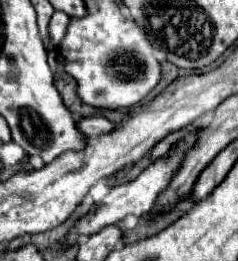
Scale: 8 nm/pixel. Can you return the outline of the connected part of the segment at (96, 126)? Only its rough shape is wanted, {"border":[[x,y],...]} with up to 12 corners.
{"border":[[77,117],[85,137],[97,137],[113,129],[105,117]]}

